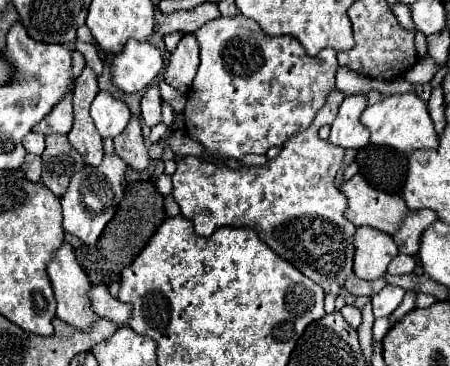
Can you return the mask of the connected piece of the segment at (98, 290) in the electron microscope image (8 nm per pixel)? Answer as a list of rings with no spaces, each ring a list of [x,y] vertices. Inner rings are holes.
[[[94,285],[90,291],[90,299],[92,299],[92,309],[100,319],[112,321],[118,329],[128,327],[132,317],[132,307],[128,303],[114,299],[104,285]]]

